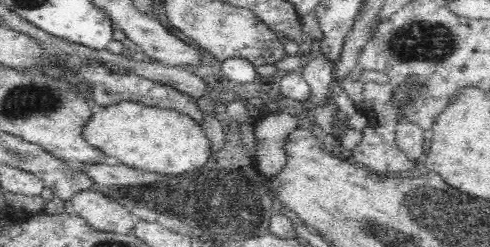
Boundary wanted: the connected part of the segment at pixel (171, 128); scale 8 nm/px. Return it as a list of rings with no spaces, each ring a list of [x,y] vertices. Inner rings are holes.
[[[124,100],[105,106],[92,116],[92,121],[83,129],[83,138],[108,155],[113,161],[122,162],[130,167],[153,171],[160,174],[183,174],[206,165],[210,159],[210,140],[204,128],[191,115],[168,107],[152,107],[137,101]]]

